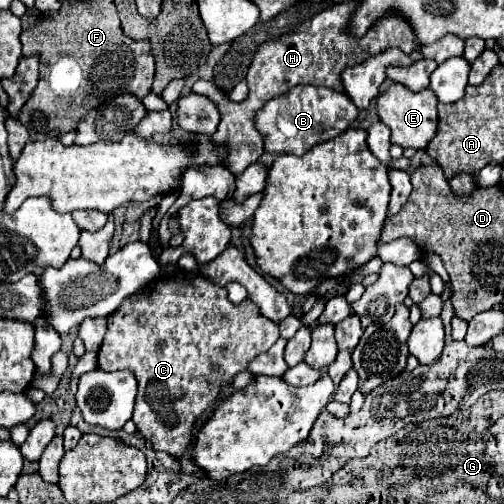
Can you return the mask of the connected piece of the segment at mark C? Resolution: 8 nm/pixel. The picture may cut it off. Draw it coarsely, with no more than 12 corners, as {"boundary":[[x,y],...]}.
{"boundary":[[177,269],[125,299],[97,355],[137,431],[181,457],[279,339],[255,301]]}

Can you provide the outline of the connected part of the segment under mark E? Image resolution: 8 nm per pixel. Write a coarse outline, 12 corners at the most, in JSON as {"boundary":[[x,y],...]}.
{"boundary":[[393,83],[377,97],[391,143],[425,149],[437,95]]}

